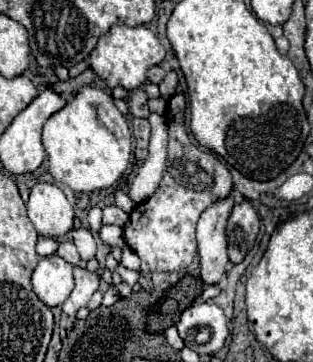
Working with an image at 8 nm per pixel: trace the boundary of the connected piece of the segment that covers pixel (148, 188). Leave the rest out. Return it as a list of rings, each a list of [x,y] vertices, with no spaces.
[[[150,114],[148,122],[152,126],[152,134],[150,134],[150,146],[148,146],[148,158],[146,162],[140,166],[140,172],[136,174],[136,178],[130,182],[128,188],[128,196],[140,204],[146,198],[150,198],[156,188],[158,182],[162,178],[162,170],[164,170],[164,162],[166,162],[166,146],[168,146],[168,128],[166,128],[166,120],[160,114]]]

